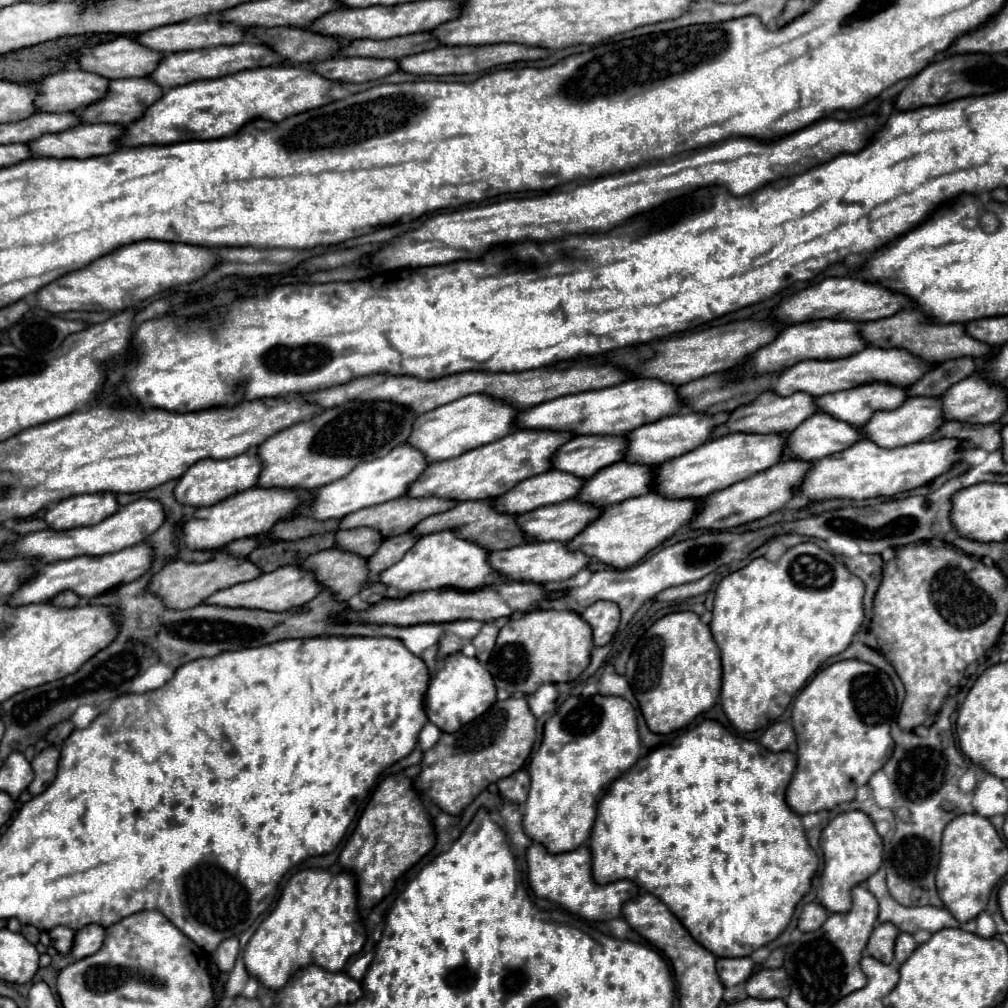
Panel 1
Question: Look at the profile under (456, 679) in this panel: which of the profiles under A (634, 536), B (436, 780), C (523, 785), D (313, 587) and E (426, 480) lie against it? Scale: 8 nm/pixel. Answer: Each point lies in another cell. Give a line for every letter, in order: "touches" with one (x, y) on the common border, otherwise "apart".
A: apart
B: touches (469, 721)
C: apart
D: apart
E: apart

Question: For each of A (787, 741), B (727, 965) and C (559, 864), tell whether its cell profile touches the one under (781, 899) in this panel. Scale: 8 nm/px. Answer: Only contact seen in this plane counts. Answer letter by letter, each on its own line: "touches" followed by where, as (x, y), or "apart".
A: touches (775, 751)
B: touches (733, 956)
C: touches (610, 882)

